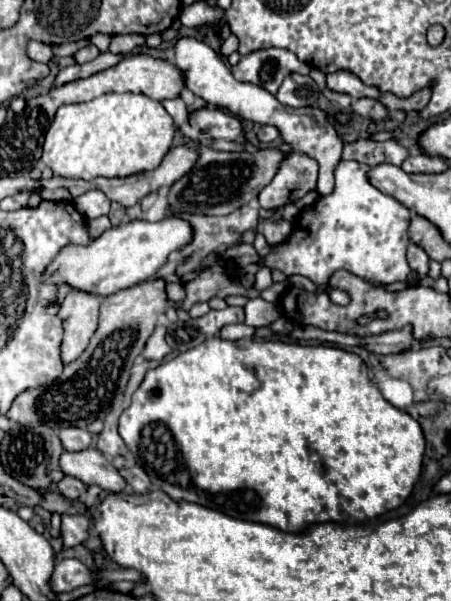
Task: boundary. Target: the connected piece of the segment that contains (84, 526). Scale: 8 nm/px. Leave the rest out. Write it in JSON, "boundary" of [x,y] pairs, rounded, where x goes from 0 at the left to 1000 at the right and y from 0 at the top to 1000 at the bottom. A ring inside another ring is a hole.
{"boundary":[[[146,854],[137,857],[137,894],[142,910],[169,910],[186,900],[195,884],[195,860],[182,854]]]}

